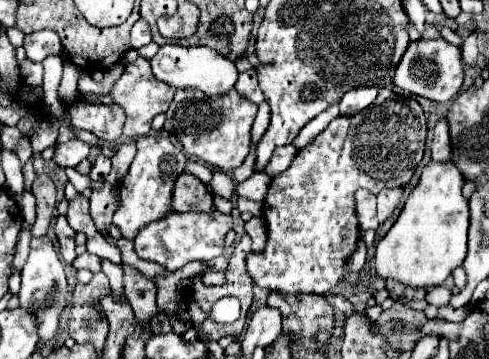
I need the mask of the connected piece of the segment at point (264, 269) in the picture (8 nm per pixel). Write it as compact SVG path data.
M379 89L379 95L377 95L377 101L373 105L369 105L369 109L363 109L361 113L353 115L353 117L337 117L329 123L329 127L325 131L321 131L313 143L305 145L297 155L295 159L291 161L289 169L285 169L283 173L275 175L271 185L269 185L269 191L267 191L267 197L263 201L263 219L265 219L265 225L267 225L267 243L265 243L265 249L261 253L249 253L249 257L245 259L247 261L247 271L253 279L253 283L259 287L259 289L269 289L269 291L275 291L275 293L281 293L281 295L303 295L303 293L315 293L315 295L327 295L331 293L341 281L343 277L349 273L347 269L347 259L355 253L357 249L357 241L359 241L359 223L357 223L357 215L355 215L355 193L357 189L363 189L367 187L373 195L377 195L383 187L385 187L385 181L391 181L391 187L403 187L409 183L409 179L413 177L417 165L421 163L423 159L423 149L425 149L425 139L427 139L427 121L425 121L425 115L423 115L423 109L421 105L411 99L411 97L405 97L405 95L397 95L389 89Z

